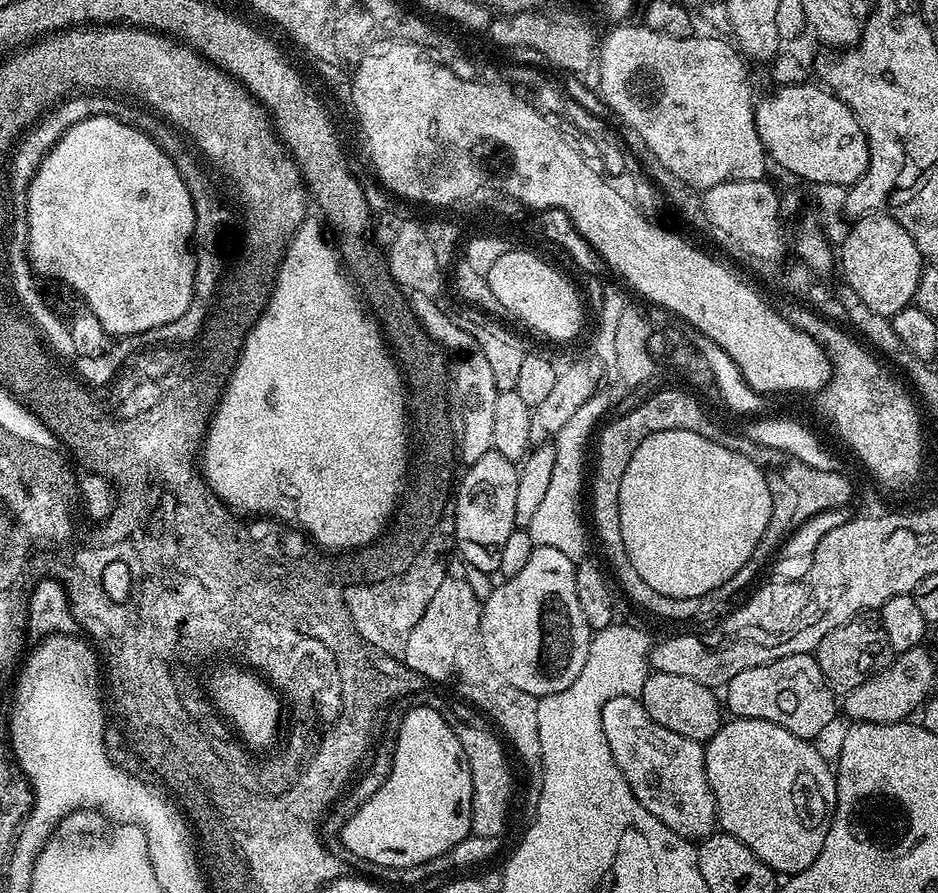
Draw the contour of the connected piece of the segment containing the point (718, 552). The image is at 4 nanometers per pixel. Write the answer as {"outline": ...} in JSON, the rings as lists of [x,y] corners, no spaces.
{"outline":[[[662,430],[658,434],[650,434],[634,450],[634,458],[630,458],[630,466],[626,466],[626,474],[622,474],[622,490],[618,490],[618,514],[622,518],[622,542],[626,546],[626,554],[642,574],[642,579],[646,581],[646,586],[651,586],[653,590],[658,590],[658,594],[668,596],[672,600],[685,600],[695,596],[705,596],[707,592],[714,591],[718,586],[722,586],[754,554],[762,534],[766,530],[767,523],[771,516],[771,486],[769,477],[764,476],[764,472],[754,462],[751,455],[744,455],[737,452],[735,448],[728,448],[718,440],[711,440],[702,434],[694,434],[690,430]]]}

